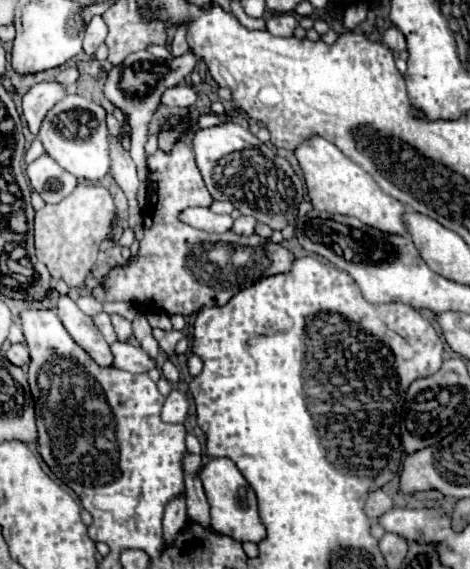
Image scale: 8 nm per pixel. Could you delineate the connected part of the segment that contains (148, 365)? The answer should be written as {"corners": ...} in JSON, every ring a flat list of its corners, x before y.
{"corners":[[116,342,110,346,114,354,114,368,126,372,148,372,156,368,156,360,150,358,140,346,130,342]]}

